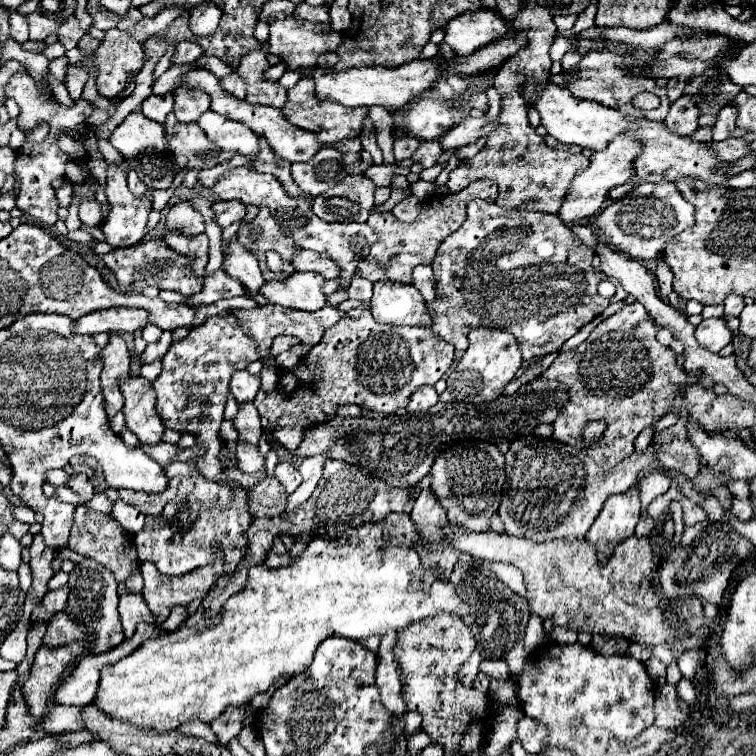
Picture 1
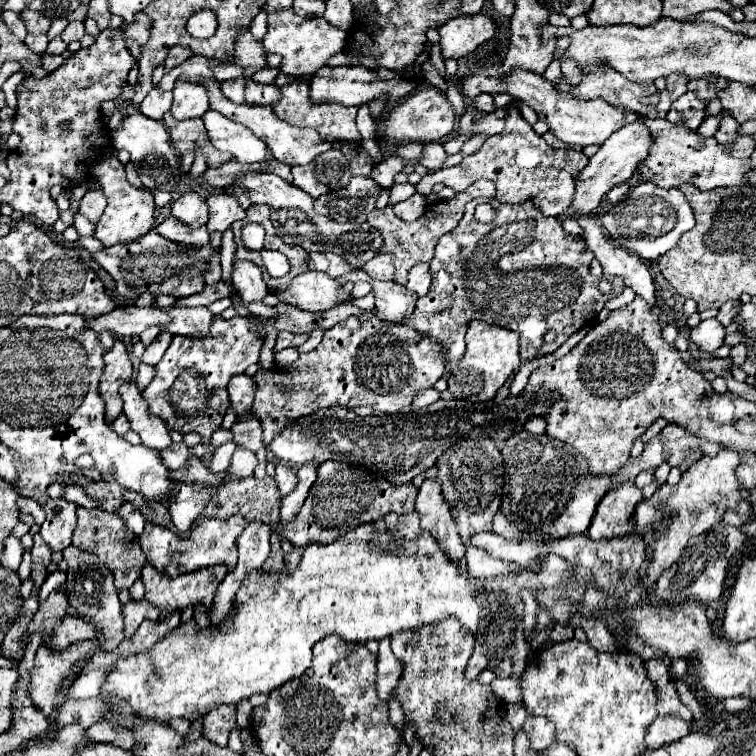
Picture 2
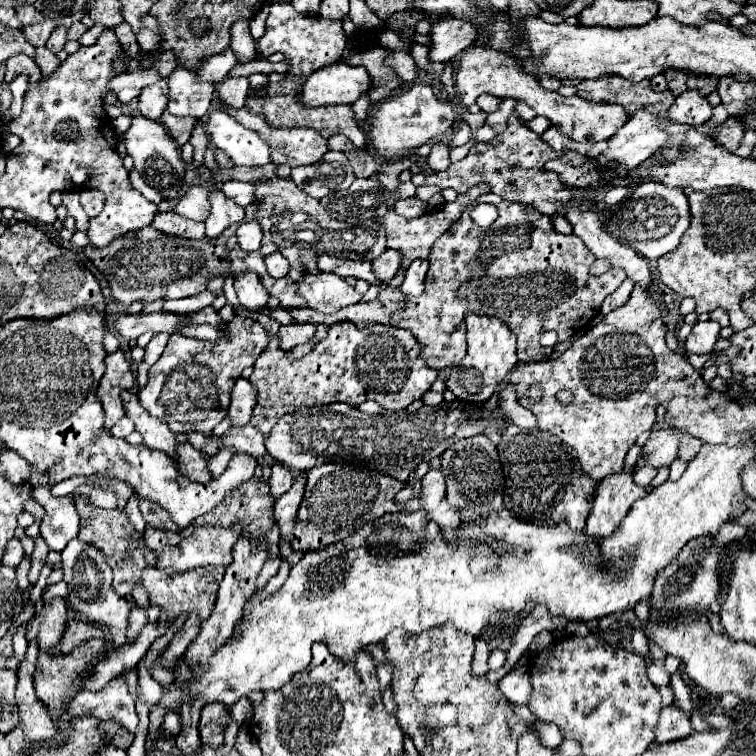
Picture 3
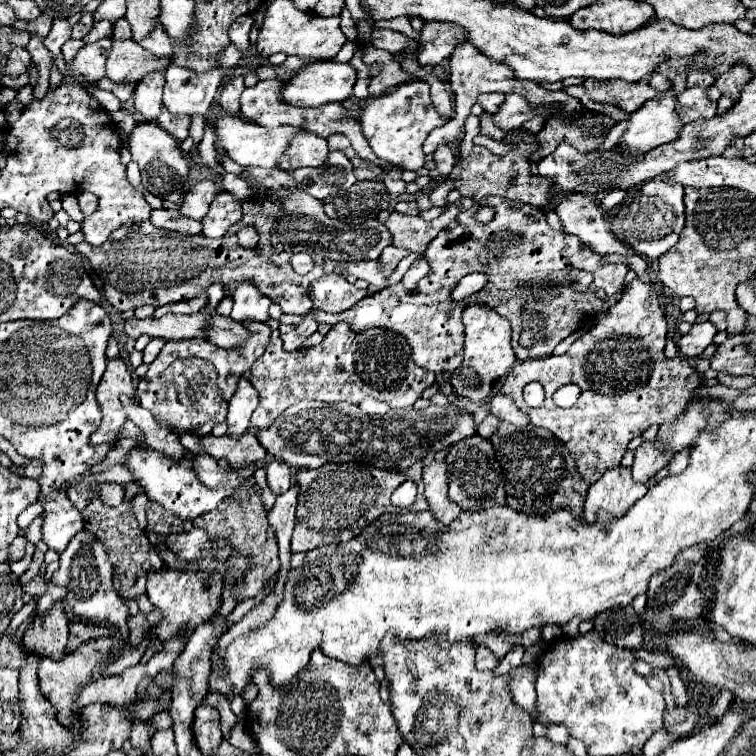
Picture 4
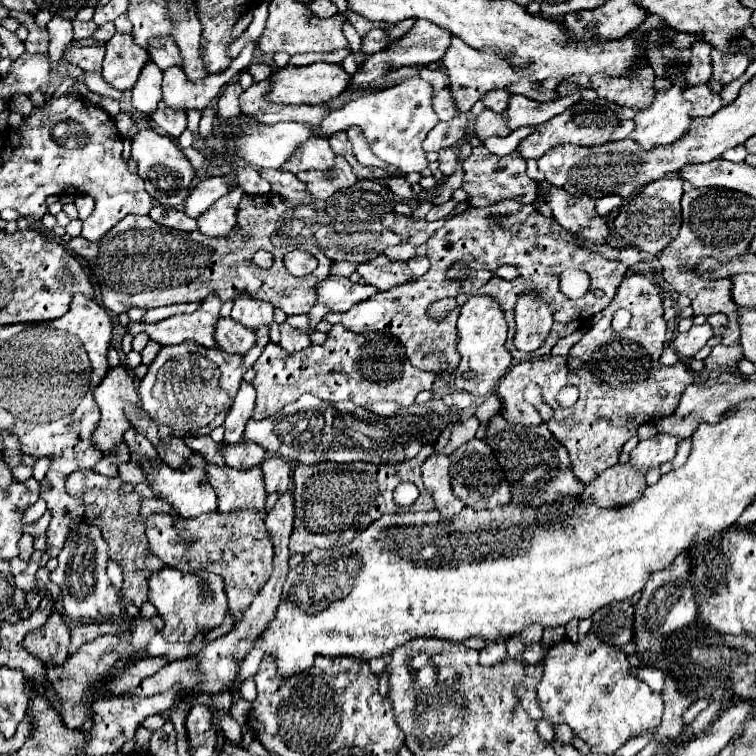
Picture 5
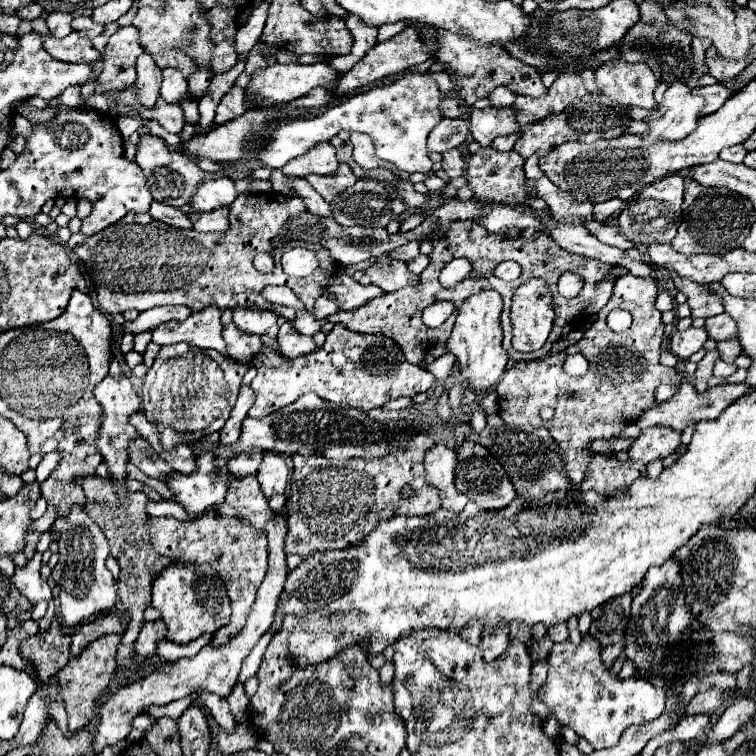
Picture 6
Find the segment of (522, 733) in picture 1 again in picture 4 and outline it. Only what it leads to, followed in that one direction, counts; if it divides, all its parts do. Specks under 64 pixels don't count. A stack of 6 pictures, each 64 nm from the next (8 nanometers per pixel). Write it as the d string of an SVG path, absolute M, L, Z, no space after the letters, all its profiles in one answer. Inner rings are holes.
M548 724L548 734L546 734L548 740L556 742L556 744L566 744L570 734L568 734L568 728L564 728L562 724Z

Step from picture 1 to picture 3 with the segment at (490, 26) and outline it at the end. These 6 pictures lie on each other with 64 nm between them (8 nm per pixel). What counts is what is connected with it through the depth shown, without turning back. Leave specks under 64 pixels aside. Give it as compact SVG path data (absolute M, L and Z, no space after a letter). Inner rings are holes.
M442 18L432 24L432 30L428 34L430 38L430 52L428 58L432 62L448 62L466 48L470 48L480 32L472 28L472 24L464 24L462 20L448 20Z

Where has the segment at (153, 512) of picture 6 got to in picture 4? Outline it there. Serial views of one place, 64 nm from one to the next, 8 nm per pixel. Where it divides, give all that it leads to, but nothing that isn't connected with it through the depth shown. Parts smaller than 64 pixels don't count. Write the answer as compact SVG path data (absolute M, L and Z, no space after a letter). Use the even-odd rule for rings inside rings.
M136 494L132 502L134 502L134 512L136 512L136 518L140 522L140 528L144 528L146 526L146 506L150 500L146 494Z

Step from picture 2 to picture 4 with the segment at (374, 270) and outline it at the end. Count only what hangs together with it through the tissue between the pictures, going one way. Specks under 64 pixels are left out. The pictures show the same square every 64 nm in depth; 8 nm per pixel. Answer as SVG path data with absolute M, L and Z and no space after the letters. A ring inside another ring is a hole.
M388 246L384 252L382 252L382 256L380 256L380 262L382 262L382 268L388 268L388 270L392 270L392 268L396 268L398 266L398 262L402 260L402 258L406 258L410 254L410 250L406 250L406 248L396 248L396 246Z

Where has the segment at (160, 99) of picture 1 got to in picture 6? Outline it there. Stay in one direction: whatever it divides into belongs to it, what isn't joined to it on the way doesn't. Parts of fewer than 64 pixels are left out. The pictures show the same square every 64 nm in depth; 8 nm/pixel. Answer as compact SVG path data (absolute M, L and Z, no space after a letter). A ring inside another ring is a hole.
M144 52L138 60L136 60L136 86L138 86L138 94L140 94L140 102L148 108L152 108L160 96L160 82L162 82L162 70L156 66L156 62L152 60L152 56L148 52Z

